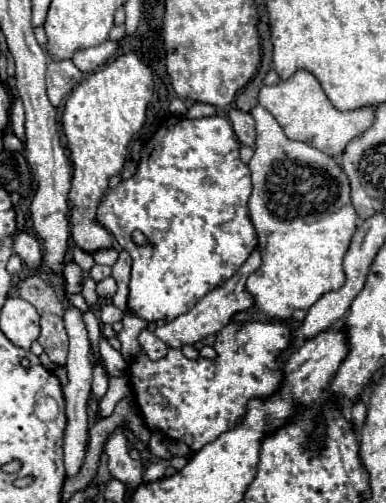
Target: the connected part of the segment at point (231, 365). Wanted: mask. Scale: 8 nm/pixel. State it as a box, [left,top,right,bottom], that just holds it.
[130,322,290,452]

